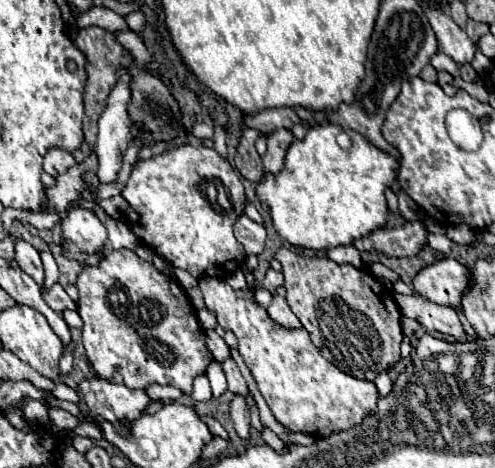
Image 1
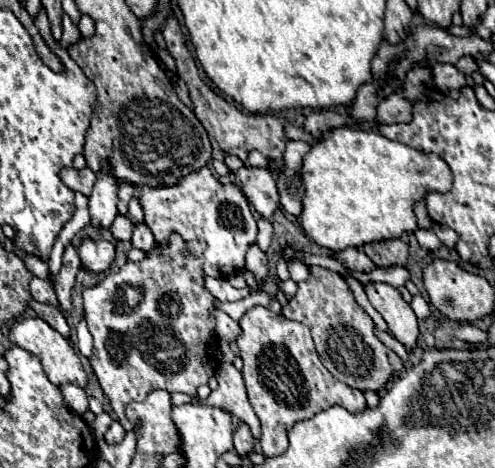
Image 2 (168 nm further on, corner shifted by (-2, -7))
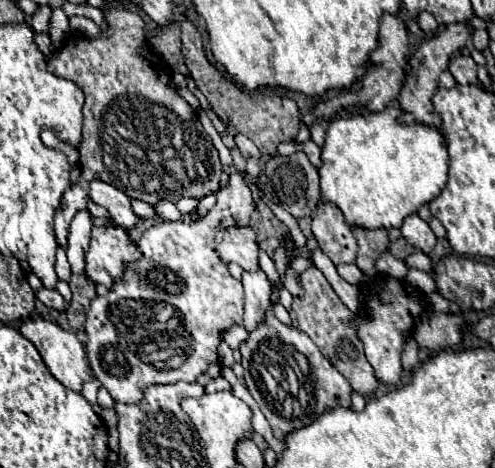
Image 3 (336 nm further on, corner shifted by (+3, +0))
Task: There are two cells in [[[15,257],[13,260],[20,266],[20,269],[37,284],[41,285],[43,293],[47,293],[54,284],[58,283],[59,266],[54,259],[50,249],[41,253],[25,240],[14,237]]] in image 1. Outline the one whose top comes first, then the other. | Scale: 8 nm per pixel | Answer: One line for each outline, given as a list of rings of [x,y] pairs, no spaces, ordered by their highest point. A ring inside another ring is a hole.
[[[14,237],[14,241],[15,257],[13,260],[20,266],[23,272],[26,272],[31,278],[34,278],[37,284],[43,285],[45,272],[38,250],[20,238]]]
[[[50,249],[44,252],[42,251],[41,253],[39,253],[39,256],[41,256],[43,270],[45,272],[45,278],[43,285],[41,285],[41,290],[43,291],[43,293],[47,293],[50,289],[52,289],[52,286],[54,286],[54,284],[58,283],[59,266],[54,259],[54,256]]]

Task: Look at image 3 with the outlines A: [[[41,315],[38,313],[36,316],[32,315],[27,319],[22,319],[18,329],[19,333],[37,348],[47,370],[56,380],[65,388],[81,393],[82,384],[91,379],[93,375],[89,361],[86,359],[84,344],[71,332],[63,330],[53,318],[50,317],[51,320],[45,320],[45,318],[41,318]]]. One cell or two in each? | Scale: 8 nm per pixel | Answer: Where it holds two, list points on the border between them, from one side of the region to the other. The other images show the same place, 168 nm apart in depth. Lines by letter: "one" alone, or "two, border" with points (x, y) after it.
A: one

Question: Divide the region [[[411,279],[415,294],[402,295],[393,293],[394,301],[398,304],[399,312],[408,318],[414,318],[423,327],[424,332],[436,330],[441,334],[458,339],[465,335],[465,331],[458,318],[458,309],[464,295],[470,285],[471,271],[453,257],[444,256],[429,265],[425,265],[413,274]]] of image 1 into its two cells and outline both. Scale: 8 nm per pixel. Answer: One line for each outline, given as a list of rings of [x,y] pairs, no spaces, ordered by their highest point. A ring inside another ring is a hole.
[[[444,256],[425,265],[411,279],[416,295],[421,298],[459,309],[462,295],[470,285],[471,271],[453,257]]]
[[[393,293],[393,295],[399,312],[408,318],[414,318],[421,324],[424,332],[436,330],[436,332],[449,335],[456,340],[465,335],[457,309],[434,304],[413,293],[411,295]]]

